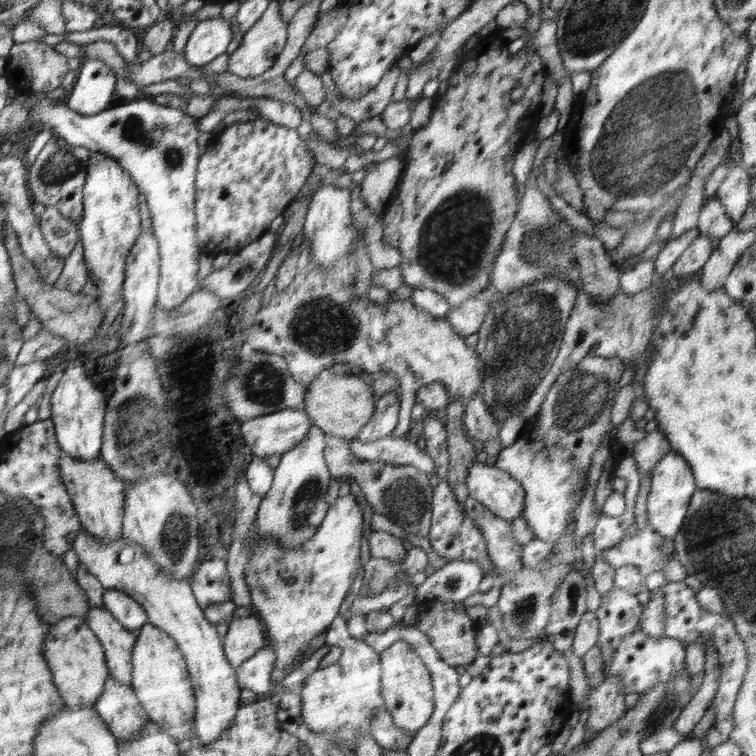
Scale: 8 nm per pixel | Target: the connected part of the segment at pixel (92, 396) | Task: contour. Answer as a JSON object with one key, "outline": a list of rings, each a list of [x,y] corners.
{"outline":[[[84,355],[68,361],[63,366],[63,376],[53,391],[50,404],[51,419],[55,426],[57,444],[62,452],[78,460],[93,462],[99,458],[102,445],[102,426],[107,399],[104,392],[86,376],[83,360]]]}

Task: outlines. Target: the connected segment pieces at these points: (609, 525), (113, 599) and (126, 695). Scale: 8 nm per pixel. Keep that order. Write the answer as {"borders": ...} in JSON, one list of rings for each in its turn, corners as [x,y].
{"borders":[[[[626,512],[622,517],[612,518],[601,514],[594,526],[593,540],[594,548],[599,553],[602,549],[618,544],[620,539],[626,537],[626,531],[632,522],[635,522],[632,512]]],[[[106,589],[102,602],[114,618],[126,629],[136,632],[147,623],[147,614],[137,600],[117,589]]],[[[112,675],[106,679],[105,694],[98,698],[96,709],[108,731],[116,738],[119,749],[128,746],[134,732],[143,728],[149,720],[132,685],[120,683],[112,679]]]]}

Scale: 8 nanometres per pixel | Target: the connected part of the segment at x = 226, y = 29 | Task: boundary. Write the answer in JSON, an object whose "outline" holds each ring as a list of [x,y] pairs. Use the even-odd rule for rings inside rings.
{"outline":[[[220,16],[202,20],[186,42],[185,59],[193,67],[202,67],[227,52],[232,36],[229,19]]]}

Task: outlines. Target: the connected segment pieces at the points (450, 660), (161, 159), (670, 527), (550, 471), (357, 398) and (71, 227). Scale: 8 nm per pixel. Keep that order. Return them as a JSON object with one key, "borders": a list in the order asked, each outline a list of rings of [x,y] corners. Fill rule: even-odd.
{"borders":[[[[432,602],[428,612],[417,616],[416,628],[426,634],[438,656],[453,668],[469,665],[478,655],[476,635],[479,624],[470,619],[462,602]]],[[[40,97],[30,108],[26,125],[42,123],[46,127],[53,128],[60,139],[74,147],[86,147],[91,152],[110,155],[118,159],[120,167],[130,173],[136,183],[138,191],[144,194],[146,206],[150,209],[150,218],[154,237],[159,244],[160,276],[157,290],[157,303],[162,309],[170,311],[182,304],[194,291],[199,288],[197,279],[200,243],[196,234],[195,221],[195,196],[196,196],[196,166],[200,160],[200,151],[205,139],[198,129],[198,118],[192,118],[186,114],[186,108],[171,108],[155,104],[152,98],[133,100],[128,104],[122,104],[99,114],[85,116],[73,112],[69,107],[60,104],[60,99],[48,99]]],[[[669,449],[669,452],[654,467],[651,475],[652,484],[650,484],[650,494],[646,504],[648,527],[652,528],[656,534],[673,540],[686,519],[689,502],[697,490],[693,474],[686,460]]],[[[588,355],[582,358],[572,370],[562,372],[560,376],[554,378],[552,388],[548,390],[544,402],[540,404],[531,423],[514,441],[514,444],[502,449],[496,457],[495,466],[510,474],[525,491],[521,517],[526,520],[527,528],[530,528],[536,539],[548,543],[554,542],[566,530],[569,530],[570,524],[574,524],[574,511],[580,501],[579,492],[583,486],[583,474],[588,474],[594,452],[607,436],[610,442],[610,460],[607,466],[614,469],[624,458],[622,444],[612,441],[613,424],[609,412],[610,404],[614,402],[615,395],[620,391],[619,381],[625,369],[624,362],[615,357]]],[[[328,373],[317,376],[304,385],[304,400],[300,407],[325,434],[332,434],[351,441],[368,422],[375,406],[376,401],[371,394],[371,387],[360,376]]],[[[45,206],[38,220],[40,231],[48,246],[58,259],[66,261],[80,235],[80,224],[74,219],[62,216],[56,207]]]]}

